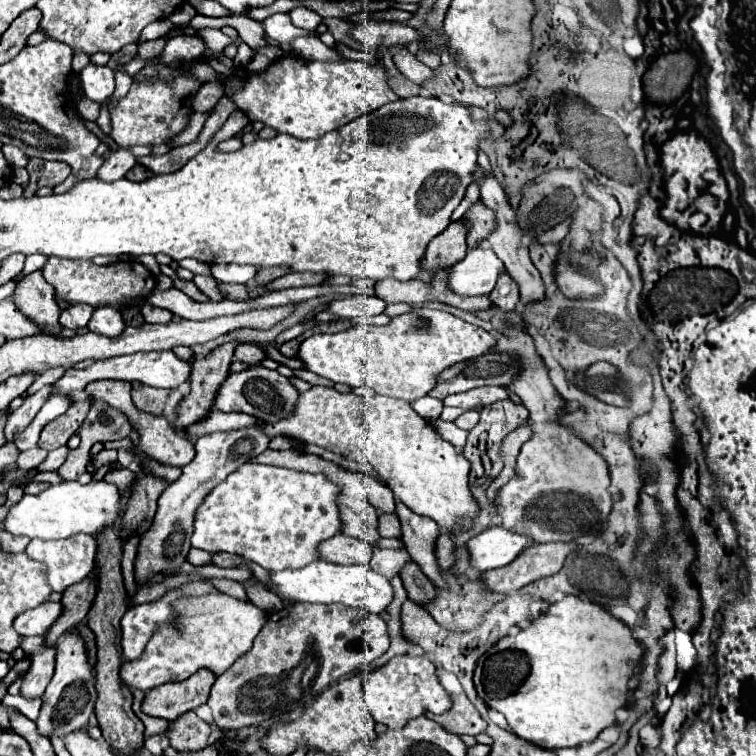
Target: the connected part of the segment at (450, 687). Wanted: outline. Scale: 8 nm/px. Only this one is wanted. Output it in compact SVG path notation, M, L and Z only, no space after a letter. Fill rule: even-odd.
M450 678L450 682L444 682L446 692L450 694L450 698L454 700L454 706L440 716L434 716L434 720L448 732L462 736L462 734L470 734L470 736L478 736L486 730L486 720L482 720L482 716L478 714L478 710L474 708L474 704L466 698L460 682L456 678Z

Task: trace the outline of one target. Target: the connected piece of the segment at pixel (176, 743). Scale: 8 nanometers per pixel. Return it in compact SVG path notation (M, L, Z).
M194 712L182 714L174 722L170 722L166 730L170 746L176 750L202 750L208 746L208 734L210 726L200 720Z

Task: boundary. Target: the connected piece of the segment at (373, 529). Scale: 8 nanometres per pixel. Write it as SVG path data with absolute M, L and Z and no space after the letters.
M342 496L338 500L338 506L342 510L342 532L368 542L370 546L376 546L376 542L380 540L378 510L368 500L358 500L350 496Z

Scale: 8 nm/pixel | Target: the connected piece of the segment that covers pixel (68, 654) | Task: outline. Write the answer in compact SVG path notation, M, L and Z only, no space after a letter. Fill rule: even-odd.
M76 630L68 632L64 638L58 640L56 652L58 652L56 672L42 696L42 710L40 710L40 718L36 720L36 726L38 726L38 732L44 736L56 734L64 738L66 734L70 734L70 730L78 730L88 724L88 718L94 712L96 688L94 688L94 674L92 674L86 642Z

